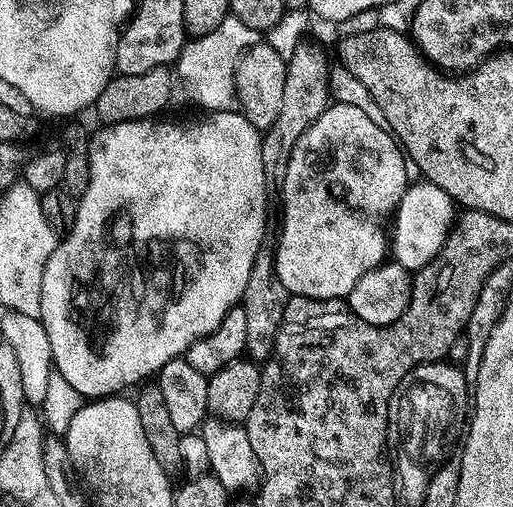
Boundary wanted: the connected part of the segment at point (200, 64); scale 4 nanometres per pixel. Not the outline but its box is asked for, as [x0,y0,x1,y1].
[175,16,249,111]

